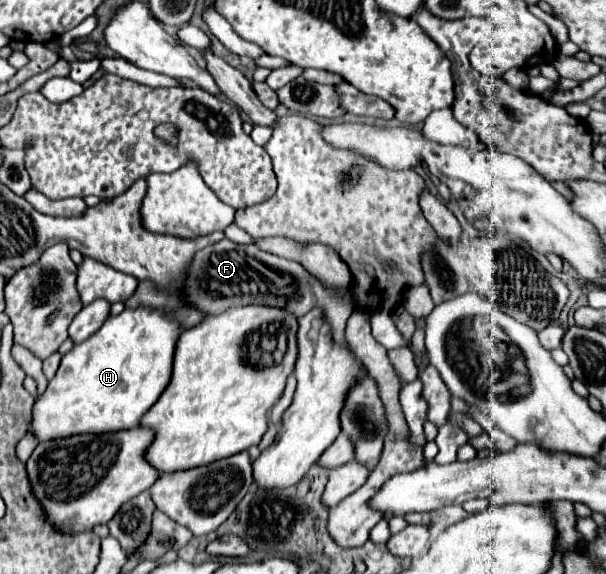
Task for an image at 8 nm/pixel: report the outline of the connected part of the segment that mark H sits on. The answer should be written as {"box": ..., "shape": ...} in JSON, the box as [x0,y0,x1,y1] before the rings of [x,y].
{"box":[28,307,178,441],"shape":[[[138,307],[108,317],[102,329],[98,329],[86,341],[74,345],[74,349],[62,357],[56,375],[48,381],[46,391],[38,395],[32,407],[28,433],[32,433],[38,441],[52,441],[82,433],[100,435],[138,427],[144,411],[148,411],[148,407],[156,403],[156,399],[170,381],[174,345],[178,337],[178,323],[166,323],[166,319],[162,319],[162,309]]]}

